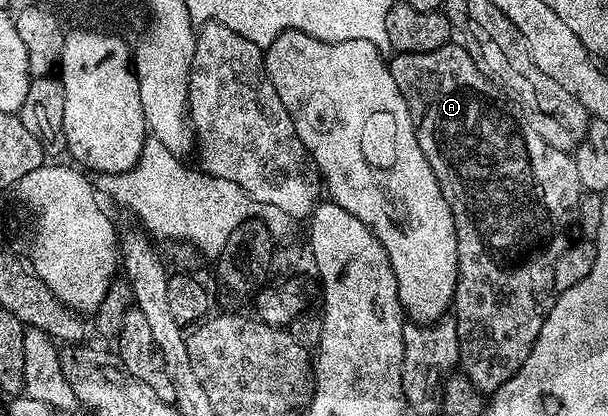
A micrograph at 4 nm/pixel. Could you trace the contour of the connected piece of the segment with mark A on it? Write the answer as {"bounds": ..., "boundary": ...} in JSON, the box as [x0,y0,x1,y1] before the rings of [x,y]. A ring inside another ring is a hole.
{"bounds":[388,40,582,392],"boundary":[[[450,40],[442,48],[434,48],[430,52],[393,53],[388,67],[390,76],[394,76],[394,84],[398,84],[398,92],[402,92],[402,96],[406,100],[406,108],[410,112],[410,120],[414,124],[414,132],[418,136],[418,148],[422,148],[422,156],[426,156],[426,160],[430,160],[430,168],[434,168],[438,188],[442,188],[442,196],[446,196],[446,204],[452,206],[454,228],[458,240],[458,272],[460,273],[456,281],[454,299],[454,321],[458,328],[458,340],[460,341],[458,366],[479,391],[495,392],[502,384],[506,384],[506,380],[515,376],[518,368],[522,368],[526,356],[530,356],[530,348],[534,348],[534,340],[538,340],[538,332],[542,332],[542,324],[557,297],[558,291],[554,284],[554,264],[558,264],[558,256],[562,256],[562,252],[570,244],[568,233],[577,225],[576,209],[582,193],[576,159],[569,151],[550,148],[550,144],[546,144],[546,140],[542,140],[542,136],[538,136],[538,132],[534,132],[534,128],[530,128],[528,121],[522,117],[521,111],[514,105],[513,99],[481,70],[467,45],[455,46],[455,41]]]}

